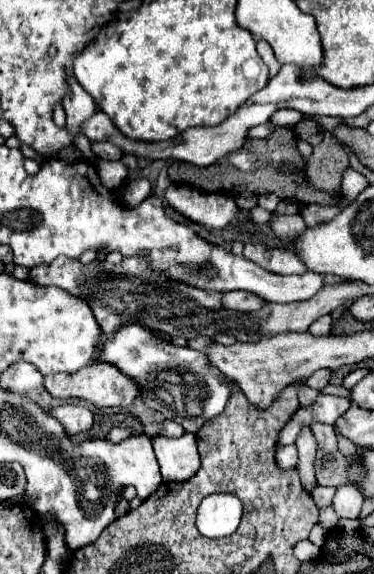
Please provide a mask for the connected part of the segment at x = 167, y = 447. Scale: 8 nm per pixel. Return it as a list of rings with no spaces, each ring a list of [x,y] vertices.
[[[185,433],[179,439],[155,437],[155,453],[165,453],[165,463],[173,463],[173,481],[187,481],[199,469],[199,453],[193,433]]]

